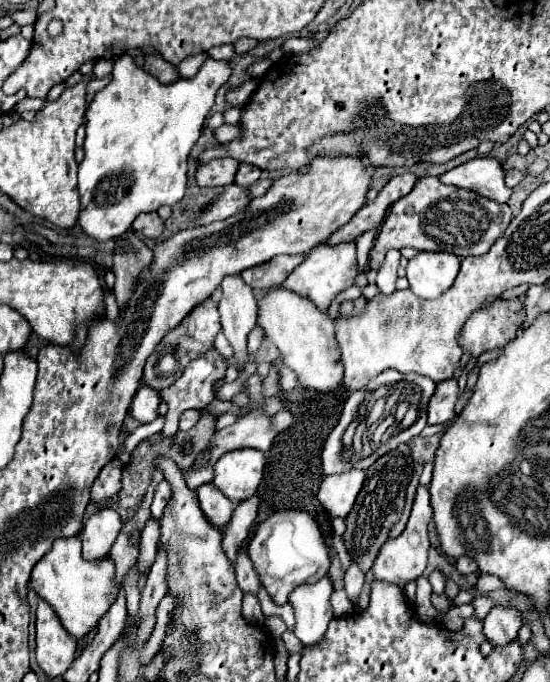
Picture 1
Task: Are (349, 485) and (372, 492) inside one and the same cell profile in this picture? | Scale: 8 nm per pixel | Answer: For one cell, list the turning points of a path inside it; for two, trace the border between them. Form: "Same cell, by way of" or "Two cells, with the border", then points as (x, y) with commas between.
Two cells, with the border (344, 518), (347, 518), (351, 509), (353, 509), (357, 495), (359, 495), (359, 491), (363, 488), (365, 480), (364, 470)

